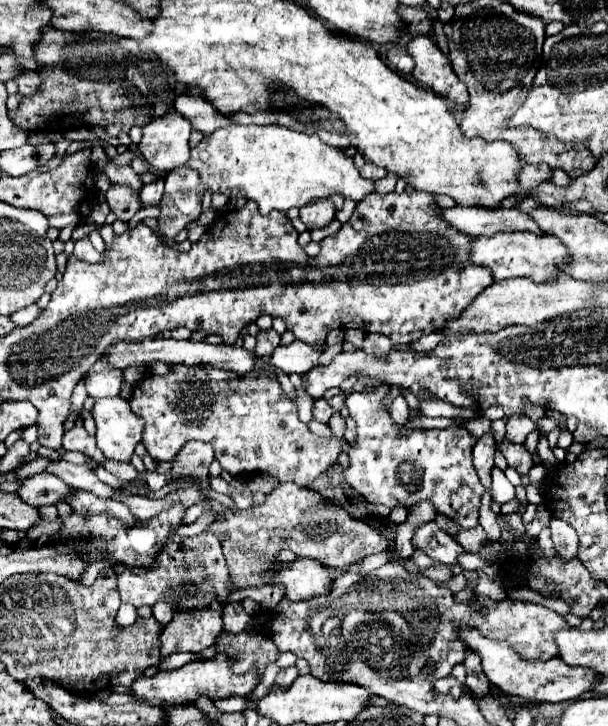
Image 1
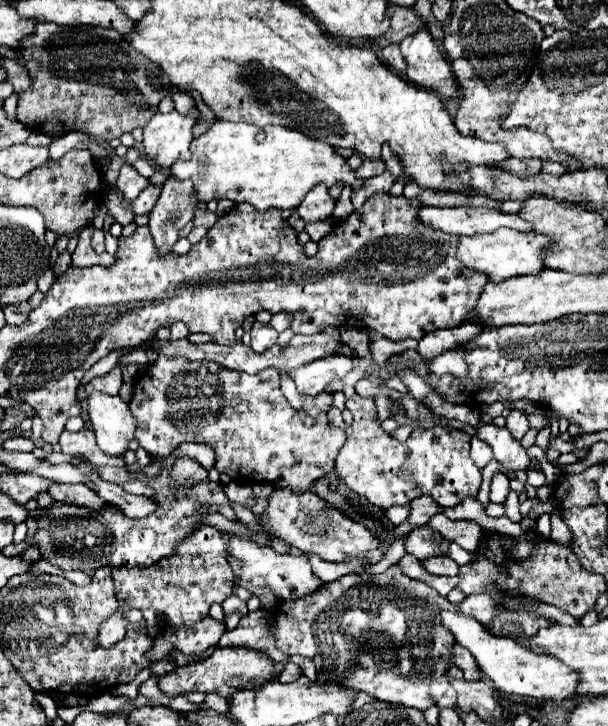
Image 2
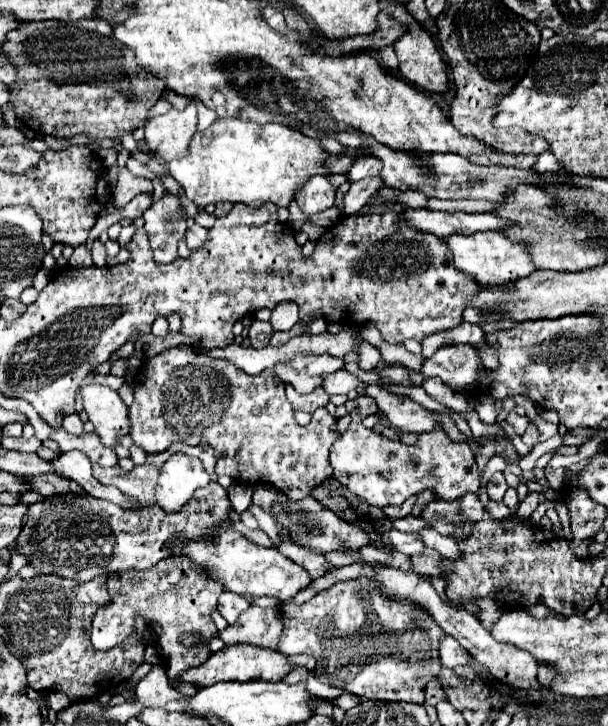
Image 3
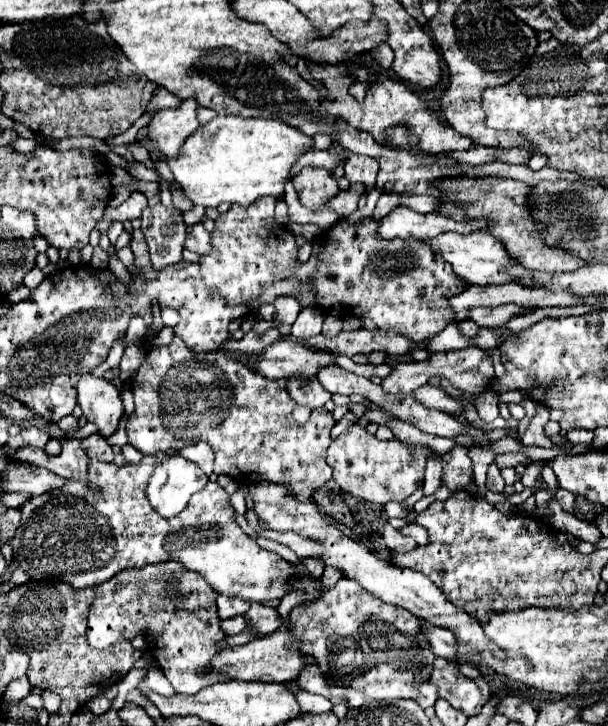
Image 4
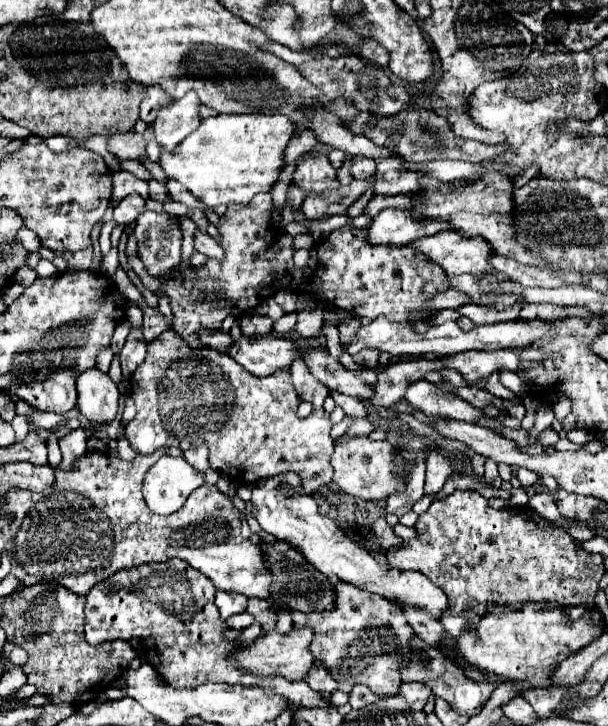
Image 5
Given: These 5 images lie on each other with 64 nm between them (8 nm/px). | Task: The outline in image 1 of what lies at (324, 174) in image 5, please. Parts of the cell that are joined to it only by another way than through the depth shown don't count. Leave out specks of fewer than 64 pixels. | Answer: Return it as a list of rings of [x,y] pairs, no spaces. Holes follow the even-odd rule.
[[[326,198],[326,200],[318,200],[318,202],[310,202],[306,206],[300,208],[300,220],[306,224],[308,230],[314,228],[324,228],[334,220],[334,204]]]

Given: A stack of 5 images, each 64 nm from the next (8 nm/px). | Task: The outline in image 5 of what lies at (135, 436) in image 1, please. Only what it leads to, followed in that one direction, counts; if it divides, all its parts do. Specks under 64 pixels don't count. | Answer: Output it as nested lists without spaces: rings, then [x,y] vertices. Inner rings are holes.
[[[90,368],[78,376],[76,388],[78,410],[92,424],[106,426],[116,418],[120,392],[108,374],[102,374],[98,368]]]

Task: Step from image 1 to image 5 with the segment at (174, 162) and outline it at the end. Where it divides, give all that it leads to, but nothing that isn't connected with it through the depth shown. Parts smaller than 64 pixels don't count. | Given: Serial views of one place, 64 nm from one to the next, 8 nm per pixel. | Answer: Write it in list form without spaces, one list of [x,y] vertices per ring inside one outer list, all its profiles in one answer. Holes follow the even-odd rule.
[[[188,92],[184,98],[174,100],[172,104],[158,110],[152,128],[160,148],[174,150],[190,132],[194,132],[200,126],[198,108],[200,108],[198,94]]]

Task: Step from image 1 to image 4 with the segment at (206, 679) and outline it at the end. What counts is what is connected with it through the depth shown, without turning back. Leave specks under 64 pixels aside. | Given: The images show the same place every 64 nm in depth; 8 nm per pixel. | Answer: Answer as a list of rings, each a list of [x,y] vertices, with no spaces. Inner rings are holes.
[[[278,630],[266,638],[256,638],[242,646],[226,646],[212,658],[212,662],[208,664],[208,672],[224,674],[226,678],[232,680],[262,680],[262,682],[278,682],[278,684],[288,682],[306,666],[306,660],[302,658],[300,652],[290,652],[284,646],[288,638],[290,638],[288,630]]]

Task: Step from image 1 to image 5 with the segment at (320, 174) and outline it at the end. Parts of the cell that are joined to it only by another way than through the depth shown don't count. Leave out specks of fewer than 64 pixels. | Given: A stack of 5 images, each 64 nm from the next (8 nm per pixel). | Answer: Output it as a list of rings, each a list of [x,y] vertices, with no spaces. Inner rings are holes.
[[[216,114],[198,126],[178,152],[162,150],[160,166],[168,178],[184,184],[204,206],[246,206],[258,192],[270,192],[284,168],[284,148],[298,128],[282,114]]]

